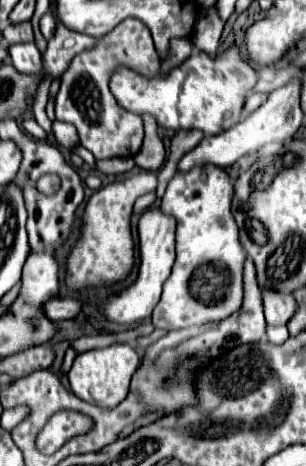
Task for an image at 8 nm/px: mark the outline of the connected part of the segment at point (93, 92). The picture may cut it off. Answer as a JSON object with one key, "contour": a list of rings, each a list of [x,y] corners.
{"contour":[[[125,19],[119,23],[99,41],[95,49],[77,55],[69,69],[61,75],[61,89],[55,101],[57,119],[77,127],[81,145],[89,149],[97,161],[111,157],[135,157],[143,143],[141,117],[123,111],[109,89],[109,79],[119,67],[127,67],[135,73],[141,73],[143,77],[155,77],[161,69],[161,59],[155,51],[151,31],[139,19]]]}

